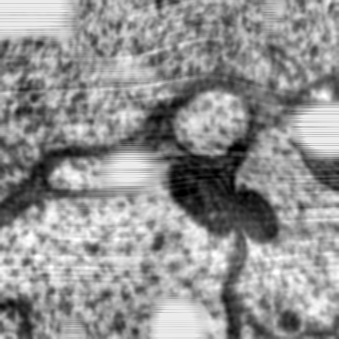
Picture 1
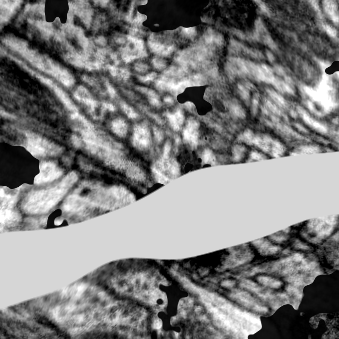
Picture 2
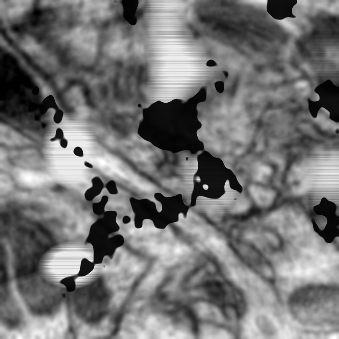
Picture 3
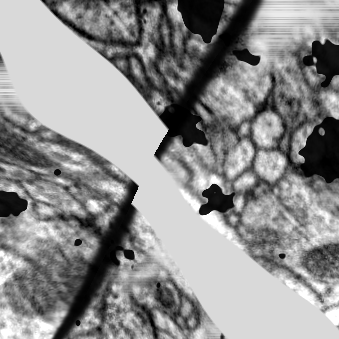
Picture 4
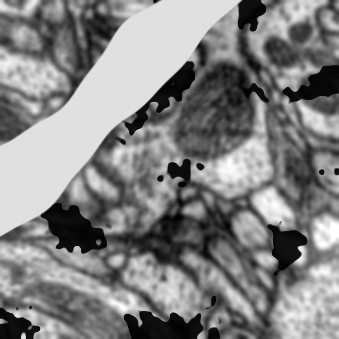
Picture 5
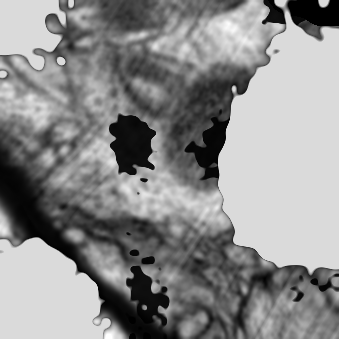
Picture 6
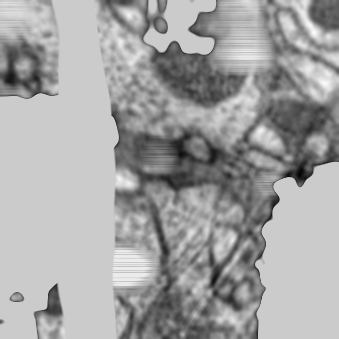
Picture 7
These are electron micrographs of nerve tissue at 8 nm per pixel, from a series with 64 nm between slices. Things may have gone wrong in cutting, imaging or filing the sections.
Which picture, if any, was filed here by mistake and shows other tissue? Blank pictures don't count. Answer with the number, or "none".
1

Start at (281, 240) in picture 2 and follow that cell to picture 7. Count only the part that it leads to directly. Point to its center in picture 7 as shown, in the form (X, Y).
(265, 138)

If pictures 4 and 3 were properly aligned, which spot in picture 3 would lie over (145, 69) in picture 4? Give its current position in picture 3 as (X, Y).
(88, 95)

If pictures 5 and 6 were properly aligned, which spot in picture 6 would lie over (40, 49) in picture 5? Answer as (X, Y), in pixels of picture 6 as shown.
(65, 83)

